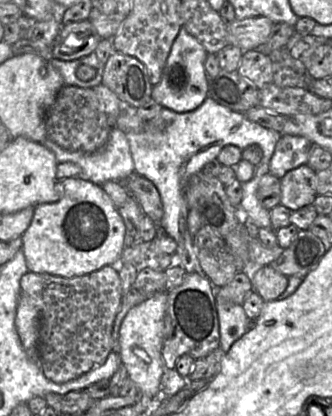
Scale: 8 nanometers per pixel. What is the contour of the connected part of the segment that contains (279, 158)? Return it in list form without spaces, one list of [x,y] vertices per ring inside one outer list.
[[[281,135],[269,162],[269,172],[281,179],[288,171],[307,164],[313,146],[304,137]]]

